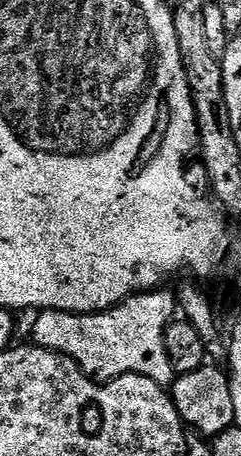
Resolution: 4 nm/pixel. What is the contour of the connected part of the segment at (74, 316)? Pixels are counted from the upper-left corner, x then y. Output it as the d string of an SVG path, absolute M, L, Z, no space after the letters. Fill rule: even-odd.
M162 287L159 289L153 289L149 293L135 293L133 296L127 298L125 301L120 301L117 305L111 309L104 309L101 313L64 313L63 311L55 311L54 309L47 309L36 314L37 322L33 325L33 337L31 337L32 344L37 345L40 349L50 349L56 353L61 353L65 357L70 357L71 360L79 366L79 368L88 375L92 381L100 381L102 383L106 381L114 381L116 377L122 377L128 373L138 373L143 375L147 379L151 379L155 383L159 383L162 387L172 386L175 380L175 374L171 363L169 362L169 356L167 355L167 347L165 346L165 329L169 325L170 321L174 320L175 314L178 312L177 298L172 292L168 293L168 288Z

